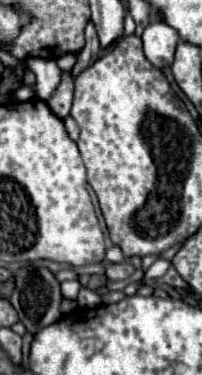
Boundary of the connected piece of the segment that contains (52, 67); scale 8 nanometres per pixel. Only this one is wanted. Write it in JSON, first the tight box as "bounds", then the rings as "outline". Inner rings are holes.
{"bounds":[26,58,62,100],"outline":[[[28,58],[26,64],[36,74],[36,94],[38,94],[38,98],[48,100],[60,84],[62,70],[50,58]]]}

